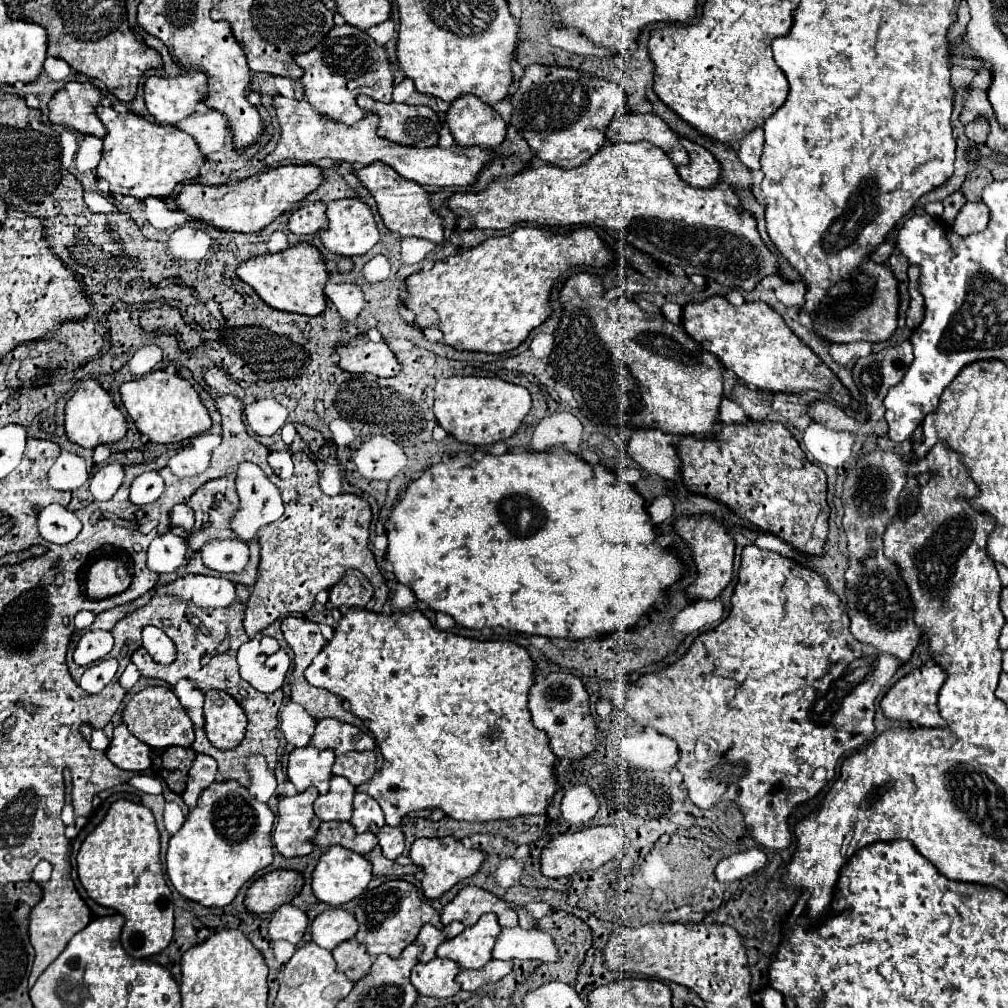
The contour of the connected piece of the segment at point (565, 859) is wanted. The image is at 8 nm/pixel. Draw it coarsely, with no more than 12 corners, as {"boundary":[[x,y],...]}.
{"boundary":[[615,824],[559,834],[541,852],[549,878],[595,870],[621,852]]}

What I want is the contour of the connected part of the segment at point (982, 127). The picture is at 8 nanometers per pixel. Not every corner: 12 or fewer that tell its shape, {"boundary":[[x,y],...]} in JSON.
{"boundary":[[975,120],[965,126],[965,136],[975,144],[985,144],[989,122]]}

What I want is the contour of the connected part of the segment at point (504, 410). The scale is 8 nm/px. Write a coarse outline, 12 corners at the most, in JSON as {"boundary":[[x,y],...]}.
{"boundary":[[499,378],[437,380],[439,426],[465,444],[511,438],[527,388]]}

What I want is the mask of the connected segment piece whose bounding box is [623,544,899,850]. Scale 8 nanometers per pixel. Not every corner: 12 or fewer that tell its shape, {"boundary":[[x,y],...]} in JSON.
{"boundary":[[745,546],[729,616],[623,712],[763,848],[875,736],[899,660]]}

